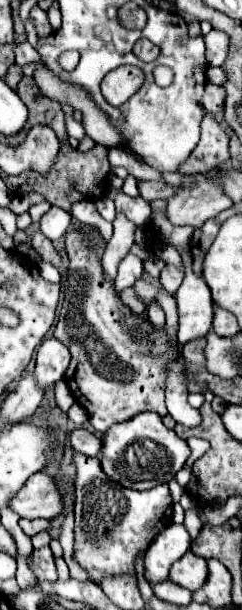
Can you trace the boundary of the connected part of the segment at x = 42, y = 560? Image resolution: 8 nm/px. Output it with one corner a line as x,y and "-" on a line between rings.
49,545
41,547
39,551
33,551
33,567
35,567
35,575
39,581
49,581
49,583
57,581
53,553
51,553

